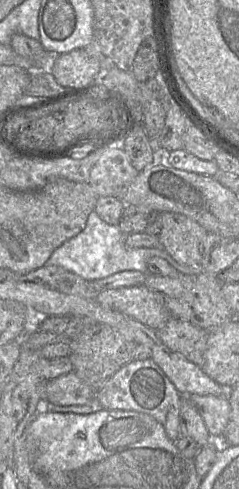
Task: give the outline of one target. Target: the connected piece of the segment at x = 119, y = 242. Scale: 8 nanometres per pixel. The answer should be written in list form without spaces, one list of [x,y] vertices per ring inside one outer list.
[[[93,210],[89,214],[84,230],[56,248],[46,265],[63,267],[86,281],[106,278],[122,271],[148,273],[148,260],[154,256],[164,258],[177,271],[185,275],[196,275],[204,272],[203,268],[192,268],[178,263],[163,248],[131,248],[126,245],[125,238],[126,234],[122,232],[119,225],[107,224]]]

